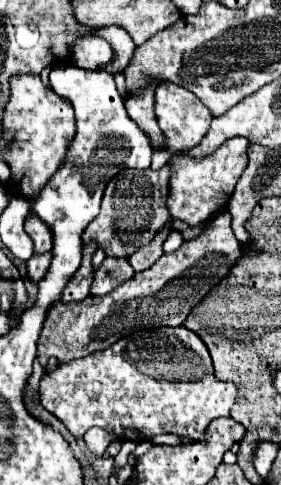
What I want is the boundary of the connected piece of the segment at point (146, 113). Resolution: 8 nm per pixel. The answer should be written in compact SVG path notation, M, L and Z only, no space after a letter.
M150 87L150 91L142 93L142 97L126 99L126 109L128 109L128 115L150 137L150 143L158 145L158 141L162 141L162 131L158 129L158 123L154 121L154 101L152 101L152 97L154 97L154 89Z

